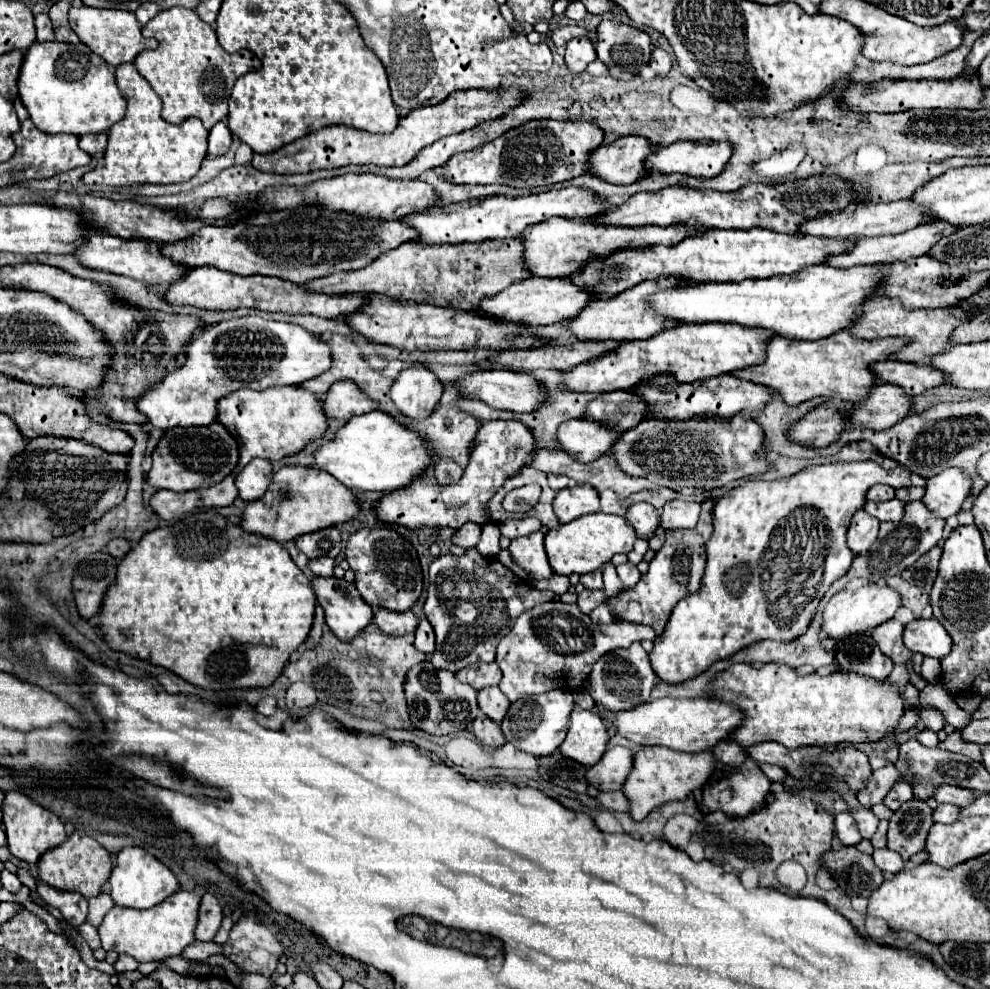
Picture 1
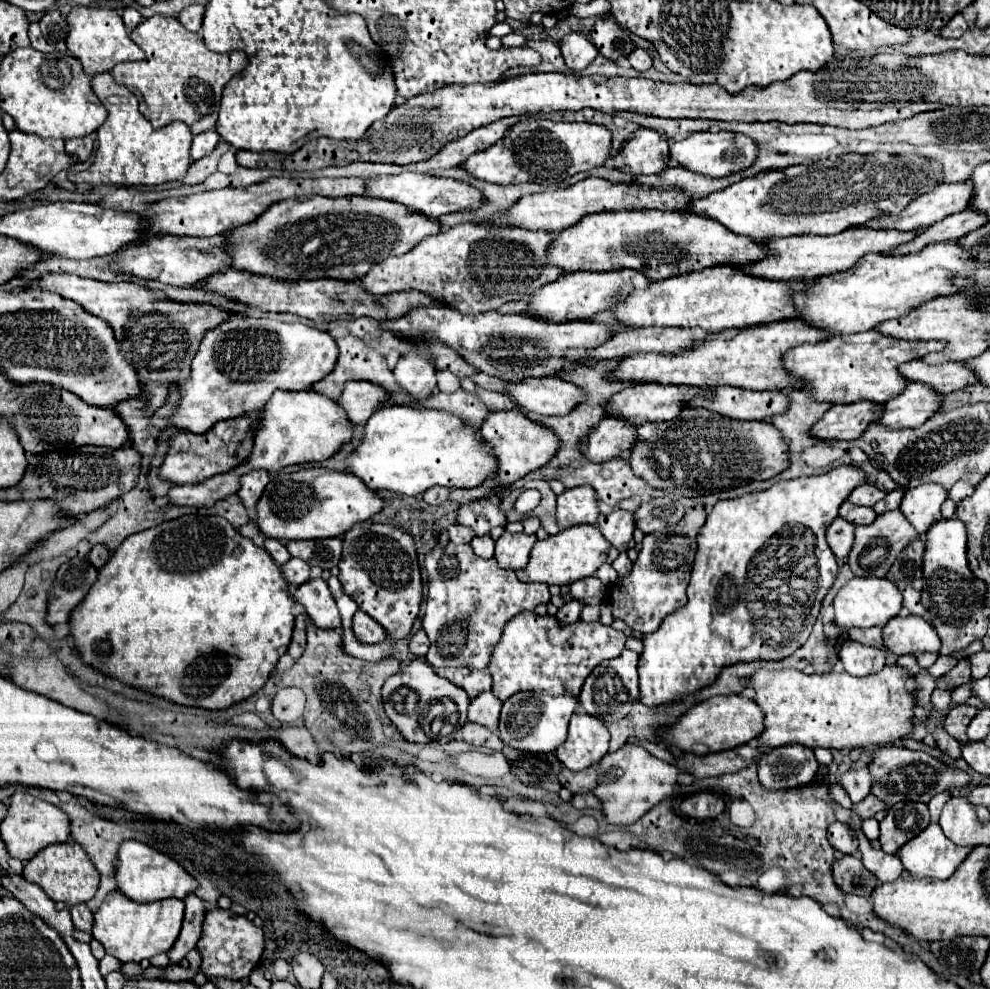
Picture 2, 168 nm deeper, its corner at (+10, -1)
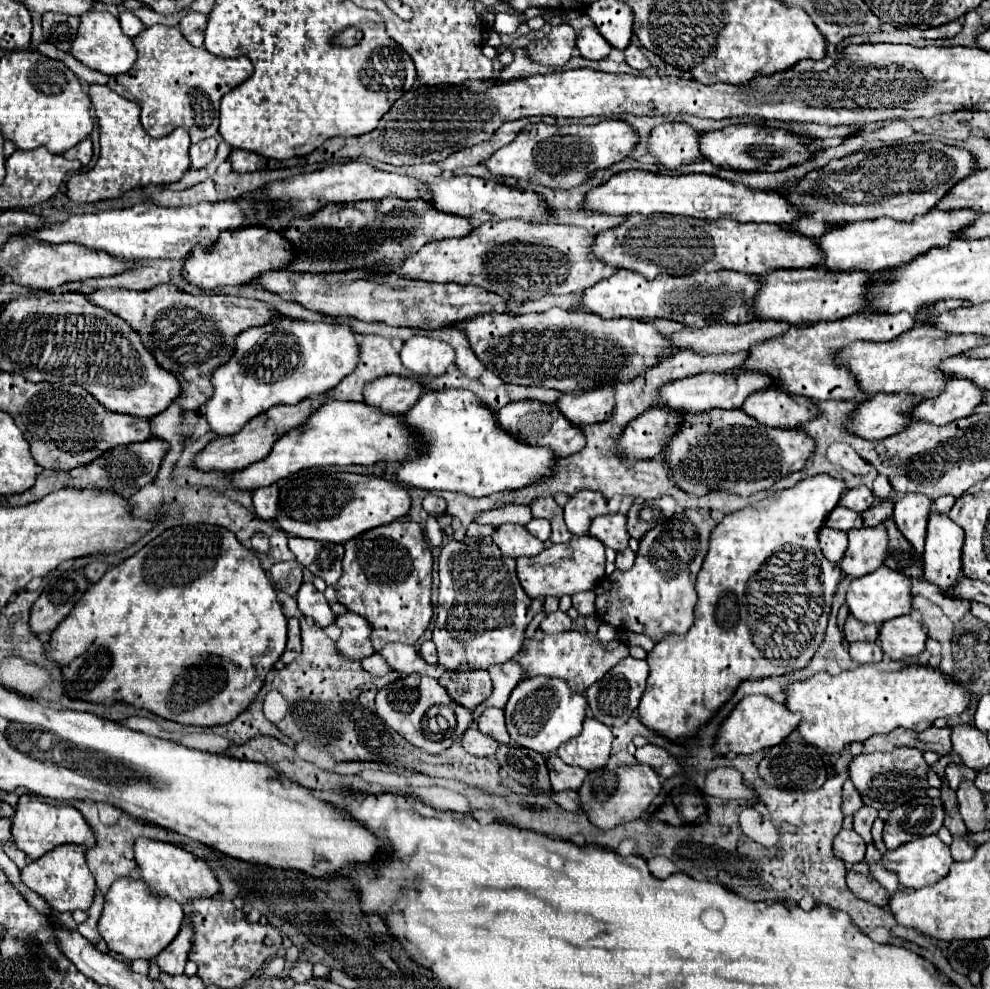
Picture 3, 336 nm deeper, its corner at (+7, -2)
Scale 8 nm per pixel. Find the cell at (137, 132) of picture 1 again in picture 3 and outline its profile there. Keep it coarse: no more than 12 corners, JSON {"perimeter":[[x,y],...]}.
{"perimeter":[[90,86],[96,166],[66,182],[76,204],[178,182],[184,128],[154,140],[140,108]]}

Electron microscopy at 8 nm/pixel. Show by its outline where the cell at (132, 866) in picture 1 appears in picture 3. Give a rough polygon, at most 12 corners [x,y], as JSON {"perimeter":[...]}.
{"perimeter":[[138,838],[140,878],[180,904],[212,898],[208,862],[180,846]]}

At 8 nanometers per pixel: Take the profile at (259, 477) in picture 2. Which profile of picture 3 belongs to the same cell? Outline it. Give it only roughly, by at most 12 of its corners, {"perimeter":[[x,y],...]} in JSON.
{"perimeter":[[278,486],[254,490],[254,512],[278,516]]}

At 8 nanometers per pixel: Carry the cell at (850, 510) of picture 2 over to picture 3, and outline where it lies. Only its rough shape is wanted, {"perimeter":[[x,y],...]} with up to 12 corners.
{"perimeter":[[836,506],[826,526],[848,532],[860,528],[860,514]]}

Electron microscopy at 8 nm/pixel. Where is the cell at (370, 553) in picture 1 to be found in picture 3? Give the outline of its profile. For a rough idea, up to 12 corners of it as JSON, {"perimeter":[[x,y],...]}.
{"perimeter":[[396,520],[344,544],[336,598],[374,650],[432,620],[432,552]]}

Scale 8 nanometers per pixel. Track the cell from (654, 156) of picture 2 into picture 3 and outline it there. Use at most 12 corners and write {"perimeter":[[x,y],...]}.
{"perimeter":[[660,124],[648,152],[670,170],[702,160],[700,132]]}

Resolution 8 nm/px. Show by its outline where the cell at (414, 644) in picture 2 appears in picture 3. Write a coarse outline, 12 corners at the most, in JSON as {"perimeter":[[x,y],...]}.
{"perimeter":[[432,640],[424,642],[420,656],[426,664],[436,664],[436,646]]}

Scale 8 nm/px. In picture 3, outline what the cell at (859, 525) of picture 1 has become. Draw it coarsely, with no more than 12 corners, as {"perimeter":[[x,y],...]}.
{"perimeter":[[822,528],[820,550],[830,562],[840,562],[848,546],[846,532]]}

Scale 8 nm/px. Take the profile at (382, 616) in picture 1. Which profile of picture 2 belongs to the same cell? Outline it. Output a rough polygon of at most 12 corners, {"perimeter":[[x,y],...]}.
{"perimeter":[[353,615],[353,631],[363,643],[381,643],[387,637],[373,617]]}

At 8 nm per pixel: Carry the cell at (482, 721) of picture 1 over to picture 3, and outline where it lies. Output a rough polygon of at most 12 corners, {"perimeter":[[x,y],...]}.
{"perimeter":[[468,728],[462,746],[472,756],[494,756],[498,742]]}

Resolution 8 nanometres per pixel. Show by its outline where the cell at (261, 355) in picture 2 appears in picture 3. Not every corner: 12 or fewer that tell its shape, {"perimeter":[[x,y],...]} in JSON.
{"perimeter":[[344,324],[242,332],[212,376],[220,436],[326,394],[360,362]]}

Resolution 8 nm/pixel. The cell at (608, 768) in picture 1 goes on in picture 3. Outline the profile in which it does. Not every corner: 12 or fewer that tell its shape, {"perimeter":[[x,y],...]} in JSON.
{"perimeter":[[546,756],[554,792],[576,790],[586,770]]}

